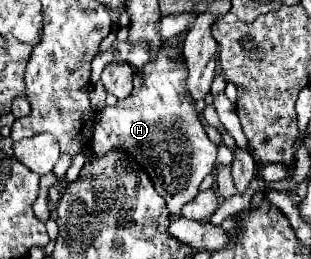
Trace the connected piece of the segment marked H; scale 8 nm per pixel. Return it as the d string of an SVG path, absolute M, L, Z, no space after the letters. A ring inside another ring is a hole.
M129 40L113 42L93 59L91 83L100 80L105 66L115 62L128 63L135 68L134 89L129 97L119 100L115 108L104 108L98 112L93 148L99 156L117 148L129 152L153 180L153 186L157 194L163 196L167 210L177 216L181 208L197 196L199 184L213 172L217 156L217 144L207 138L203 124L199 122L195 102L189 98L189 92L185 92L185 60L181 50L161 46L159 52L149 52L149 44L141 40L135 44Z

